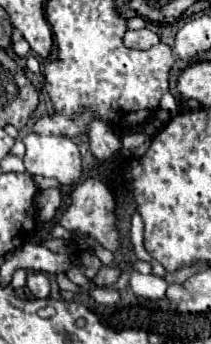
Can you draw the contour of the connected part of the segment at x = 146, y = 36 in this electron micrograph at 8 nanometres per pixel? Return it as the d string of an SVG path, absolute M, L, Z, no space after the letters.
M148 28L144 30L128 30L124 36L124 44L130 48L138 48L138 50L146 50L152 48L160 42L160 36Z

